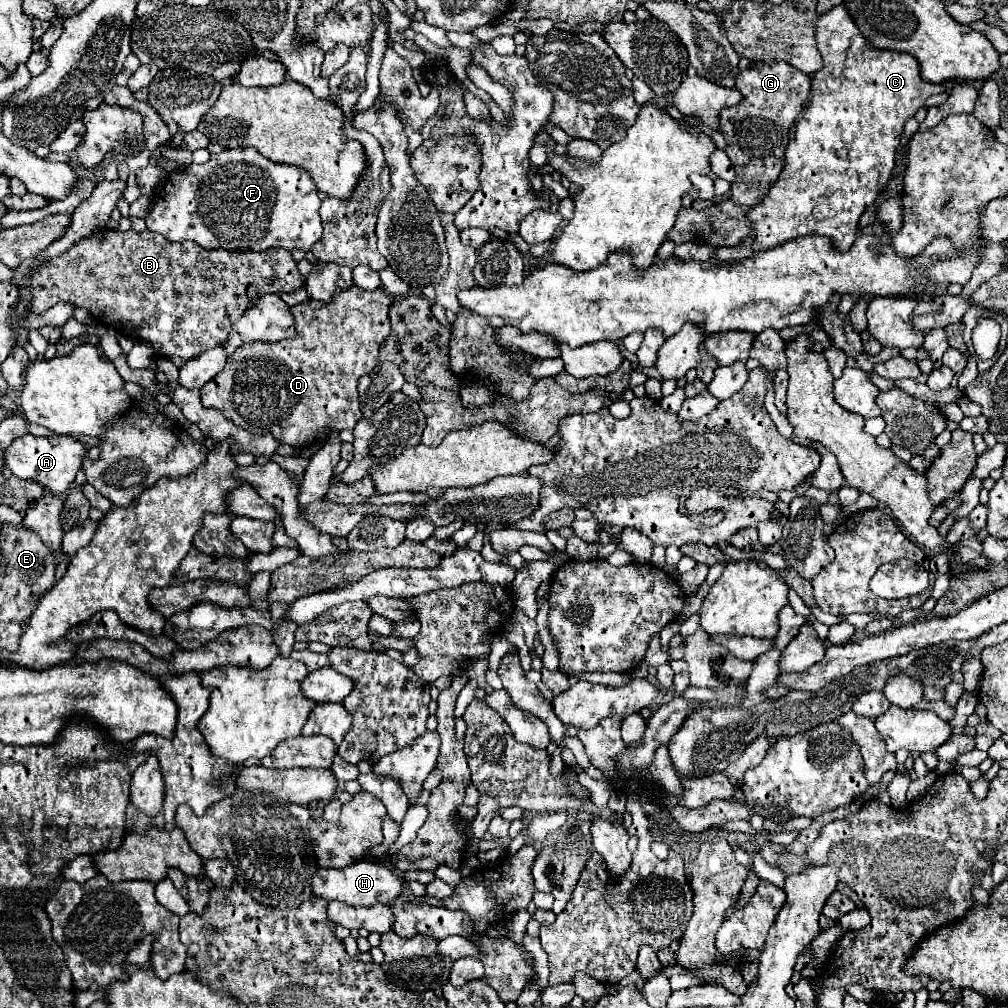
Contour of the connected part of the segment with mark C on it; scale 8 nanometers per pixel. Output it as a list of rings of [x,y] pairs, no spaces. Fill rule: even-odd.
[[[843,3],[819,17],[817,47],[823,55],[823,69],[811,77],[811,93],[805,111],[799,113],[795,137],[785,149],[785,169],[767,197],[749,211],[749,219],[755,223],[755,251],[767,251],[769,247],[779,247],[789,239],[805,235],[831,237],[839,251],[847,251],[857,239],[859,217],[891,179],[901,131],[907,119],[915,117],[931,95],[945,93],[945,85],[933,85],[921,79],[919,61],[913,55],[873,47],[867,37],[859,33],[859,27],[855,27]]]

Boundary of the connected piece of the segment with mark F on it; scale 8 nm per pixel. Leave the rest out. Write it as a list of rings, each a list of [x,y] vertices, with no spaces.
[[[225,149],[211,155],[207,163],[189,165],[185,169],[169,173],[165,187],[155,195],[153,207],[145,217],[147,229],[161,233],[169,241],[195,241],[203,249],[229,249],[229,251],[265,251],[271,247],[283,247],[287,251],[309,251],[323,235],[319,219],[321,199],[317,197],[317,185],[309,171],[295,165],[273,163],[257,149]]]

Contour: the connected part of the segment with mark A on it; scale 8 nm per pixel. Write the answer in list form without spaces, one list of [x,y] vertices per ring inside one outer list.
[[[31,433],[17,437],[7,453],[5,453],[5,467],[19,479],[35,481],[43,487],[43,491],[63,497],[71,483],[75,481],[77,471],[81,469],[81,459],[85,455],[85,445],[67,437],[67,435],[51,435],[51,437],[35,437]]]

